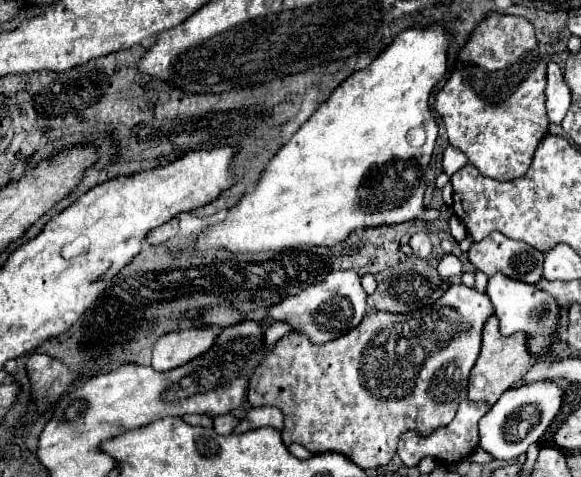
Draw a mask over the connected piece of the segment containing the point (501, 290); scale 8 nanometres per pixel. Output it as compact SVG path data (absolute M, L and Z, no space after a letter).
M495 273L489 279L487 285L487 295L495 307L495 315L499 317L499 331L501 333L517 333L523 331L527 335L527 347L535 353L539 349L539 359L547 363L559 361L559 357L553 353L553 341L561 325L561 309L559 303L549 295L543 293L537 285L529 285L523 281L515 281L503 273Z

